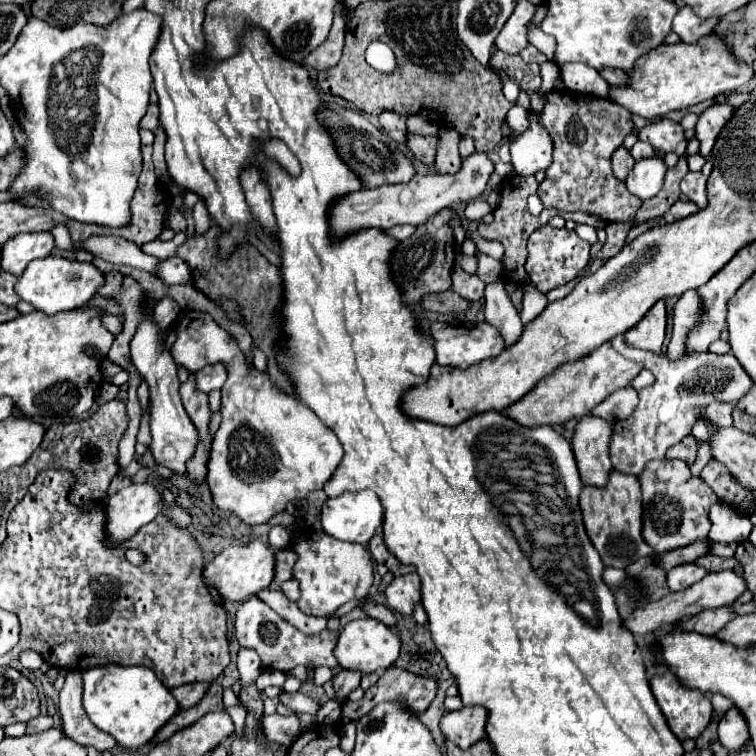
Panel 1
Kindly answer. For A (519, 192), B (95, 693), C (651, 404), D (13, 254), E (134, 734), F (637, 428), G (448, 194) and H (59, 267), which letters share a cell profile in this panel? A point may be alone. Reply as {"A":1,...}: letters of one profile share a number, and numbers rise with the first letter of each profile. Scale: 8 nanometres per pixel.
{"A":1,"B":2,"C":3,"D":4,"E":2,"F":3,"G":5,"H":6}

